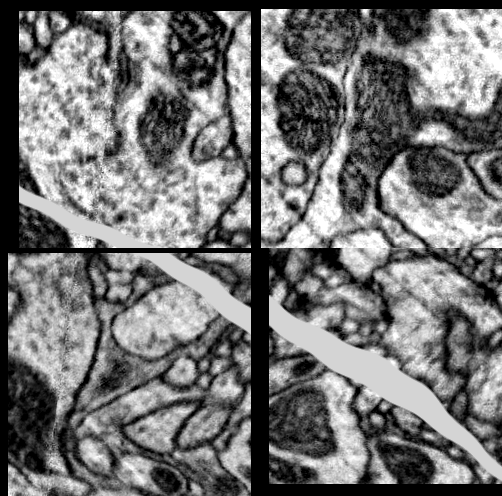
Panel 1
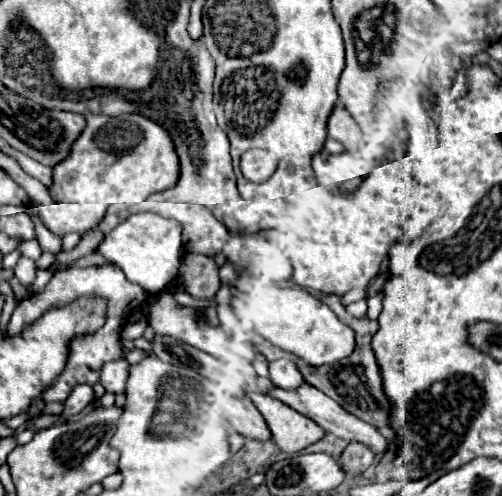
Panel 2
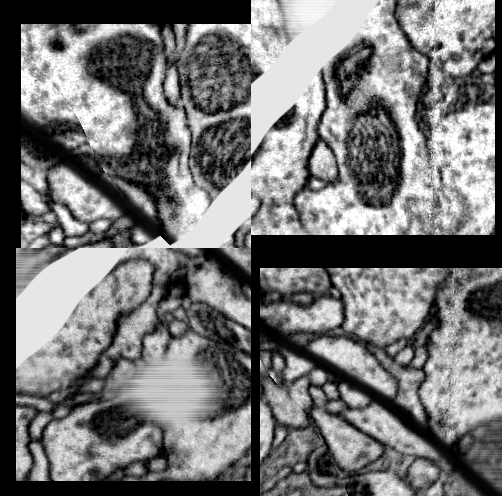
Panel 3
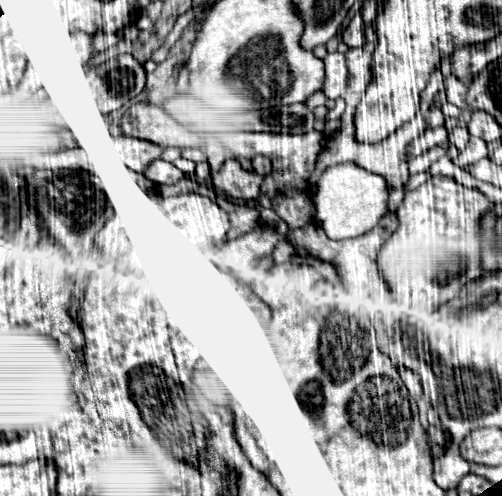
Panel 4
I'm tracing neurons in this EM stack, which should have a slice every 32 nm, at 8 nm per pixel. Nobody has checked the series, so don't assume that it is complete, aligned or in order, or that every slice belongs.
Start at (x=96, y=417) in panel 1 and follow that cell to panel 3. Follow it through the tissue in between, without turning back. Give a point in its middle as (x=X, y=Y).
(x=374, y=420)

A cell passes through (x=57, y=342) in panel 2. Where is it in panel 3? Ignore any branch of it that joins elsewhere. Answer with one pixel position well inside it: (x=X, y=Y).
(x=42, y=358)

